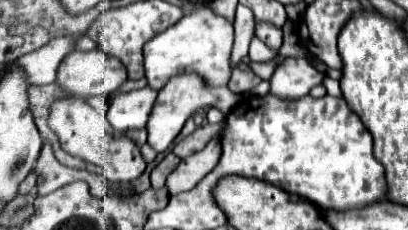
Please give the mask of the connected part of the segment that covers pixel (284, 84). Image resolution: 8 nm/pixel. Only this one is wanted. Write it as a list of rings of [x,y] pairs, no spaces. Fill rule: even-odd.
[[[285,59],[269,79],[269,95],[277,99],[301,99],[313,85],[319,85],[323,75],[307,63],[307,59]]]

